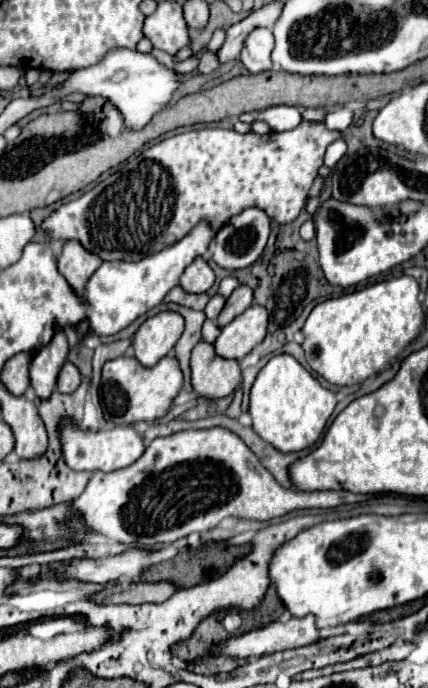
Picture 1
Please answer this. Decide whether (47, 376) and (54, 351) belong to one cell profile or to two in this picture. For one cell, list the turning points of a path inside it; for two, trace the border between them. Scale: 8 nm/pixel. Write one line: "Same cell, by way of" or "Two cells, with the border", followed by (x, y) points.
Same cell, by way of (55, 364)

